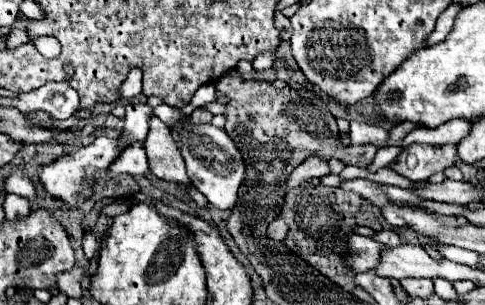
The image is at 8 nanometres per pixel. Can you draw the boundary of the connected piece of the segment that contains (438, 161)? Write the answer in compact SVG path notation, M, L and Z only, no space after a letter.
M412 144L402 150L400 156L390 164L400 176L406 176L414 182L428 180L434 172L444 172L454 166L456 160L456 144L446 146L430 146L430 144Z

